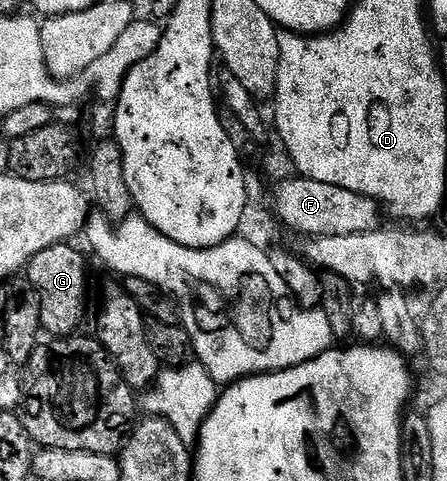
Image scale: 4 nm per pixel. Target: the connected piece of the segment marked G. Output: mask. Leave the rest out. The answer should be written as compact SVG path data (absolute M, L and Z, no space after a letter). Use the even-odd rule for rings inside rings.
M63 241L48 249L40 249L28 264L28 278L40 297L42 330L50 337L70 337L86 315L86 298L90 295L90 267L86 259ZM30 271L30 272L29 272Z

